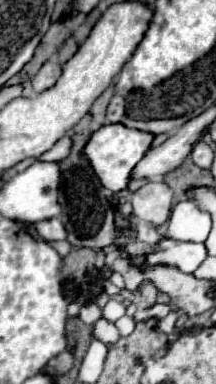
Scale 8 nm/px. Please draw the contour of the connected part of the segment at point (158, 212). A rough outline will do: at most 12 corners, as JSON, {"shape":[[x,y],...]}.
{"shape":[[149,182],[131,194],[133,212],[161,226],[173,210],[173,192]]}

